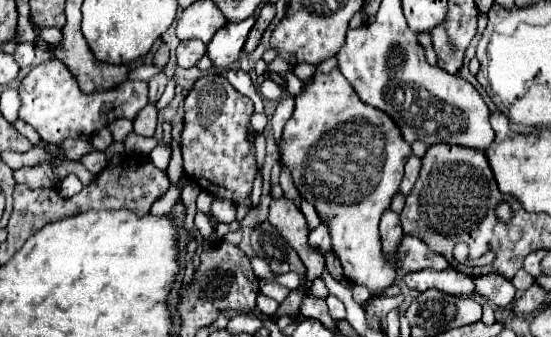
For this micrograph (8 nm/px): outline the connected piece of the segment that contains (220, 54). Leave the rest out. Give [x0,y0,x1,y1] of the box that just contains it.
[206,16,256,66]

